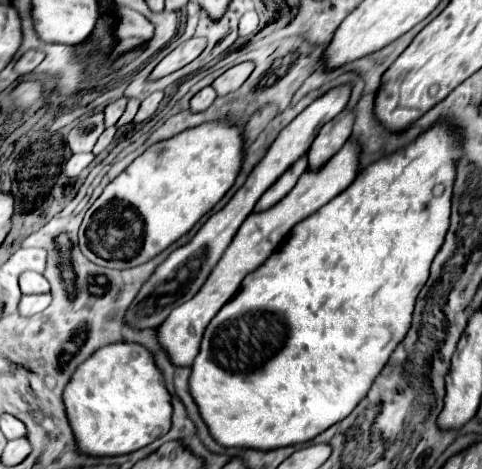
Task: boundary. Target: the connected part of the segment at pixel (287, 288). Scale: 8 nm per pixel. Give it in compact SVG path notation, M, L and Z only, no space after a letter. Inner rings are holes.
M440 119L430 129L420 133L408 147L398 149L396 153L384 155L382 159L368 165L354 183L342 191L338 197L334 197L328 205L318 209L312 217L306 217L292 229L292 235L286 237L284 245L268 257L256 273L250 273L244 279L244 285L240 287L240 293L224 309L210 321L208 329L204 331L204 339L200 345L200 353L194 359L192 375L190 375L190 391L194 401L200 407L200 413L204 421L210 427L212 437L224 445L224 447L250 447L250 449L278 449L284 445L294 443L306 443L314 439L318 433L328 429L330 425L342 421L352 413L352 409L364 399L368 389L372 387L378 373L388 363L390 355L394 353L396 345L406 337L410 323L412 323L412 311L416 305L416 297L420 289L426 285L430 277L430 265L440 251L446 231L450 227L450 207L452 207L452 189L456 179L456 161L464 155L464 139L458 135L458 129L452 121Z

